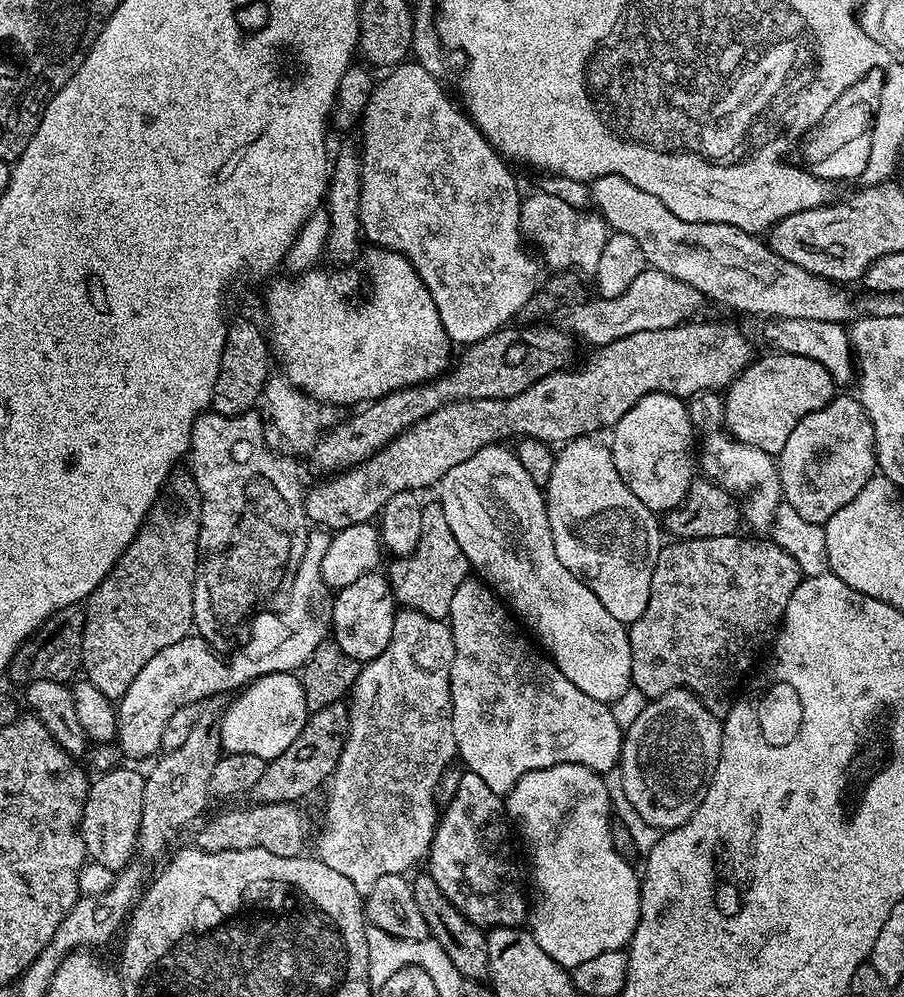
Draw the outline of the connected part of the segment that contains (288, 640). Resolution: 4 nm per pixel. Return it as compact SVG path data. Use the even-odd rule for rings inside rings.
M312 530L308 533L306 550L302 554L302 562L298 566L292 583L300 592L300 604L286 604L279 613L283 624L288 628L296 628L296 624L308 624L312 632L304 636L304 640L296 640L296 632L292 636L284 636L284 632L276 632L276 640L268 640L268 644L252 644L248 648L248 656L244 656L244 672L240 672L240 656L231 653L228 664L220 656L212 653L212 648L197 634L189 634L186 638L160 651L138 672L127 692L117 705L117 739L130 756L142 758L150 756L161 749L163 727L169 722L171 715L182 706L194 704L219 697L219 692L228 692L231 688L241 689L260 676L270 675L268 664L276 664L280 668L280 648L288 648L284 652L284 672L299 669L308 655L322 643L329 635L332 623L332 600L330 589L324 584L321 574L322 562L326 557L326 550L330 546L332 536L324 530ZM304 596L312 596L308 604L304 604Z

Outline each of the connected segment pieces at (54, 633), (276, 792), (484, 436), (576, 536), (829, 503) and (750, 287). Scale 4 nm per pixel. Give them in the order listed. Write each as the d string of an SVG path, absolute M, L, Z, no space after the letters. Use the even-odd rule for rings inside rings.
M71 604L58 610L20 645L12 661L8 663L7 679L10 678L21 686L27 686L39 680L71 681L82 668L83 637L84 608L80 604Z
M344 702L331 704L311 713L298 738L294 738L294 742L290 742L290 746L286 746L282 754L268 761L262 778L250 794L251 799L257 804L296 804L315 788L327 785L344 749L349 715L349 705Z
M542 378L537 384L531 384L522 394L497 398L495 400L456 400L453 404L444 404L434 410L426 418L422 418L414 426L404 429L404 433L397 440L392 440L383 450L374 453L368 460L363 460L354 468L345 468L339 474L329 475L321 484L316 484L307 489L304 497L304 509L309 521L313 525L323 526L328 530L339 530L354 526L356 523L375 521L379 517L384 503L390 497L399 492L416 492L420 488L428 488L439 485L440 479L458 462L466 462L466 458L484 448L487 444L500 444L508 435L512 438L535 436L542 440L542 430L546 428L546 422L550 420L546 414L546 402L548 398L542 396L542 386L546 384L546 378Z
M577 438L567 441L561 448L564 449L555 453L556 461L550 470L546 489L548 521L558 562L562 562L570 574L577 576L596 595L598 602L602 602L602 606L614 614L614 618L631 626L635 620L642 618L642 610L646 610L646 602L650 598L650 578L662 547L661 521L657 513L638 502L630 486L622 482L607 443L599 444L596 438Z
M837 395L820 409L807 413L790 436L778 455L780 491L783 499L806 522L824 524L877 471L874 426L855 395Z
M602 175L589 183L589 195L593 205L605 220L605 223L617 233L622 232L637 241L643 252L645 263L667 276L678 278L694 286L697 293L710 297L740 312L766 314L770 318L805 318L820 322L846 321L852 314L852 308L843 294L836 290L835 283L827 278L814 275L804 267L798 266L772 250L767 243L751 232L742 230L732 223L696 223L678 218L668 207L662 205L652 194L639 190L638 186L627 182L621 175Z

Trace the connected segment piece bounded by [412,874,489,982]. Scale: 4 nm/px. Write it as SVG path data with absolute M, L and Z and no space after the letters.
M423 875L412 880L412 893L418 911L426 921L429 937L436 940L438 946L442 946L442 950L446 950L446 958L454 962L454 970L458 970L458 974L465 981L487 981L489 979L488 938L485 929L465 919L463 914L442 894L442 890L438 890L438 882L434 882L432 875Z

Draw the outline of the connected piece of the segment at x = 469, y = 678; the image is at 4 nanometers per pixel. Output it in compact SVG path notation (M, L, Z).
M476 578L464 580L462 586L458 586L458 590L454 590L454 598L448 604L447 623L451 627L454 638L454 662L450 670L450 694L452 695L452 725L454 726L456 751L459 759L461 761L464 759L465 765L463 767L469 772L478 774L478 778L482 778L482 782L486 782L486 786L490 786L490 790L506 794L516 785L518 778L522 778L530 770L542 770L559 764L581 764L587 768L592 768L595 772L607 774L621 763L620 752L624 742L624 732L619 722L614 718L611 707L605 701L590 698L590 694L582 694L582 690L578 690L578 686L574 686L574 682L570 682L566 678L566 674L562 674L562 670L558 670L558 666L551 658L545 655L523 631L520 633L516 629L517 621L513 619L509 609L501 603L497 593L487 583Z

